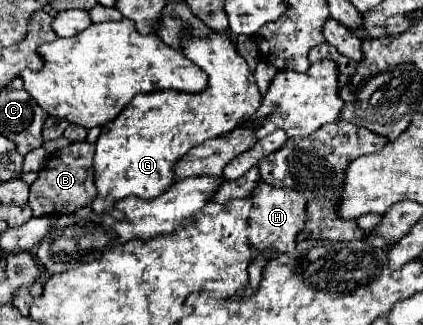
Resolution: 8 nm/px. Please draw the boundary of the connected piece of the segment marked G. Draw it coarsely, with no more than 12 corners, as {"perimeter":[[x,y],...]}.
{"perimeter":[[181,34],[197,94],[137,94],[101,128],[95,214],[155,198],[173,166],[259,108],[227,34]]}

